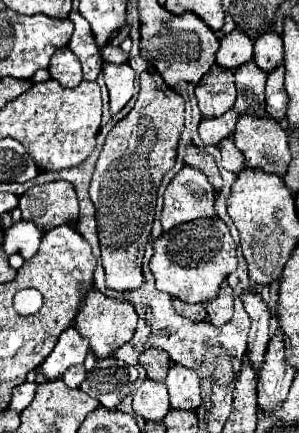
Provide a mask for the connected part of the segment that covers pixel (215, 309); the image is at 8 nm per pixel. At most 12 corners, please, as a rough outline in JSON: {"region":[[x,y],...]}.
{"region":[[222,284],[218,298],[206,304],[210,322],[224,326],[234,312],[232,290]]}

